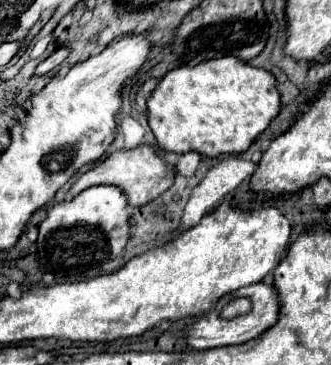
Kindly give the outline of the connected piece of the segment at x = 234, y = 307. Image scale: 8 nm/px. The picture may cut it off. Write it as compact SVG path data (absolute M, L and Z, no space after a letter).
M235 298L225 306L223 318L233 318L239 314L245 314L245 312L249 312L249 306L251 306L251 302L247 298Z

